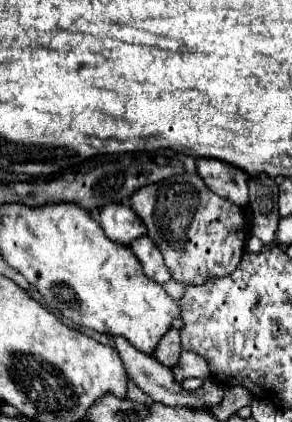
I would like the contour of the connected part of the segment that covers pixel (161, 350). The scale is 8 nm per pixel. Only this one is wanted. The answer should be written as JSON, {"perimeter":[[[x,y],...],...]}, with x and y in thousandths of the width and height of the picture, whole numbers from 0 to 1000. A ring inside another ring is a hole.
{"perimeter":[[[579,780],[565,789],[565,799],[551,803],[551,813],[538,818],[538,832],[524,836],[524,846],[538,855],[551,855],[572,870],[606,865],[620,841],[620,803],[613,803],[613,784],[606,780]]]}

